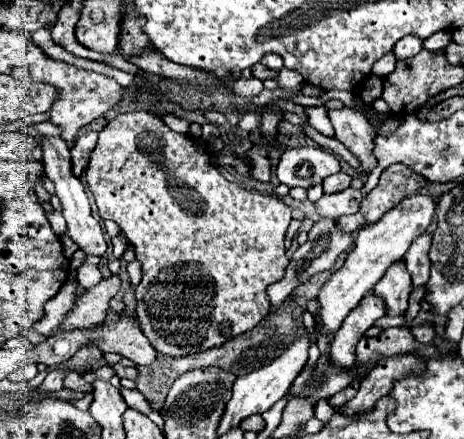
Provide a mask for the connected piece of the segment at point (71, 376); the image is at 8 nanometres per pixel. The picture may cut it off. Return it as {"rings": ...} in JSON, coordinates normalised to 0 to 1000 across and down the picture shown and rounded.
{"rings":[[[147,843],[138,856],[138,884],[164,888],[164,893],[198,893],[198,875],[190,875],[168,847]]]}

